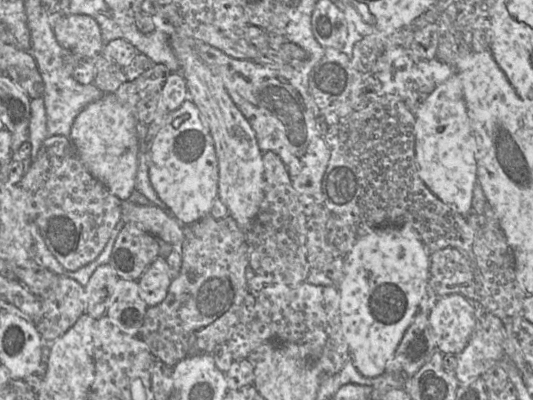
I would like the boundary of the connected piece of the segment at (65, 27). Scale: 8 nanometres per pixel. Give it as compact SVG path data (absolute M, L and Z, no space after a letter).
M62 16L54 19L52 25L57 42L66 51L89 60L95 60L102 54L104 44L101 30L91 16Z

